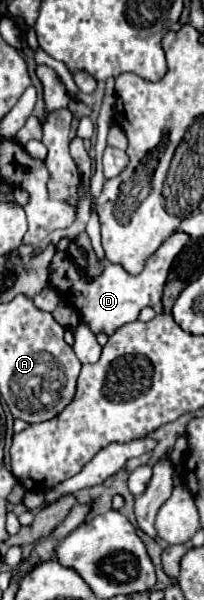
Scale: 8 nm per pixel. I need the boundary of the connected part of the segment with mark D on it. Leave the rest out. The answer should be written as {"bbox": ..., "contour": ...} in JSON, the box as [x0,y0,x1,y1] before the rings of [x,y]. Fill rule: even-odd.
{"bbox":[50,233,188,335],"contour":[[[174,233],[146,259],[142,273],[130,275],[128,271],[124,271],[122,265],[108,263],[104,271],[94,279],[88,277],[86,273],[80,273],[76,269],[76,263],[70,259],[66,251],[56,251],[50,263],[50,285],[60,293],[60,297],[68,305],[72,305],[78,311],[80,321],[86,323],[94,335],[98,333],[112,335],[122,325],[136,321],[144,307],[154,307],[162,299],[162,287],[168,279],[170,265],[174,257],[180,253],[180,249],[184,247],[184,243],[188,243],[188,235]]]}

